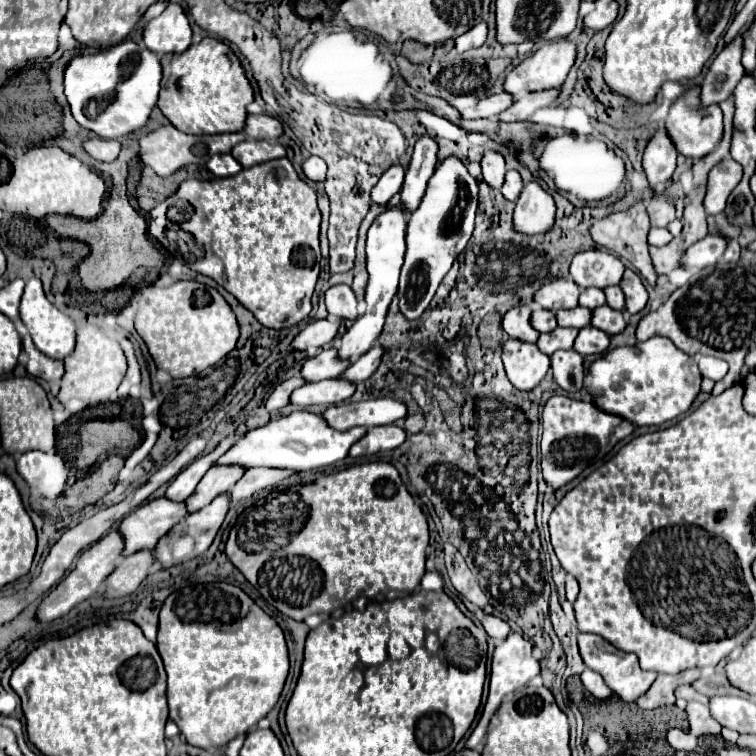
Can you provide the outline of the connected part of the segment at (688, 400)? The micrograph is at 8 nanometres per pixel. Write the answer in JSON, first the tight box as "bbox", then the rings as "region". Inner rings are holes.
{"bbox":[586,337,700,427],"region":[[[652,337],[644,343],[608,349],[586,373],[588,395],[594,405],[606,413],[626,417],[626,421],[638,427],[662,425],[686,413],[700,393],[700,381],[696,361],[676,349],[668,337]]]}

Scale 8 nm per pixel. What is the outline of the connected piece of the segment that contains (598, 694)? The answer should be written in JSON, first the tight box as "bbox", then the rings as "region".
{"bbox":[580,669,612,701],"region":[[[584,669],[580,677],[582,677],[582,684],[588,689],[588,693],[592,693],[596,699],[606,701],[606,699],[612,697],[612,691],[606,687],[604,679],[602,679],[596,671],[592,671],[592,669]]]}

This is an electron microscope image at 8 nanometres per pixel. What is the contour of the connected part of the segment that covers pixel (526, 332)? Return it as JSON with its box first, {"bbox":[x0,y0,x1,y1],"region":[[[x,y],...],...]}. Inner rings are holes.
{"bbox":[502,305,538,343],"region":[[[520,305],[520,307],[512,307],[502,321],[504,331],[520,341],[528,341],[528,343],[536,343],[538,341],[538,331],[530,325],[530,313],[532,309],[528,305]]]}

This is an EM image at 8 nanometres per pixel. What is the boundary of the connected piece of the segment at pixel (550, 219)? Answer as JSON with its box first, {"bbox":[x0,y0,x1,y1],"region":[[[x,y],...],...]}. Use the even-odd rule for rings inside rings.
{"bbox":[514,183,556,235],"region":[[[538,183],[524,185],[514,209],[514,229],[524,235],[548,233],[554,227],[556,203]]]}

